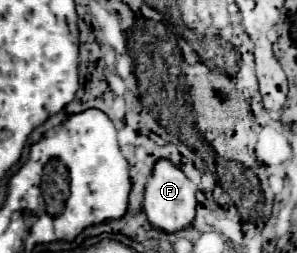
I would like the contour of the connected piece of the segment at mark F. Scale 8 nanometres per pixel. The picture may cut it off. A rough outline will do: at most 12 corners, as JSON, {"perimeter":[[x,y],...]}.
{"perimeter":[[156,160],[144,188],[152,226],[192,224],[196,188],[170,160]]}

